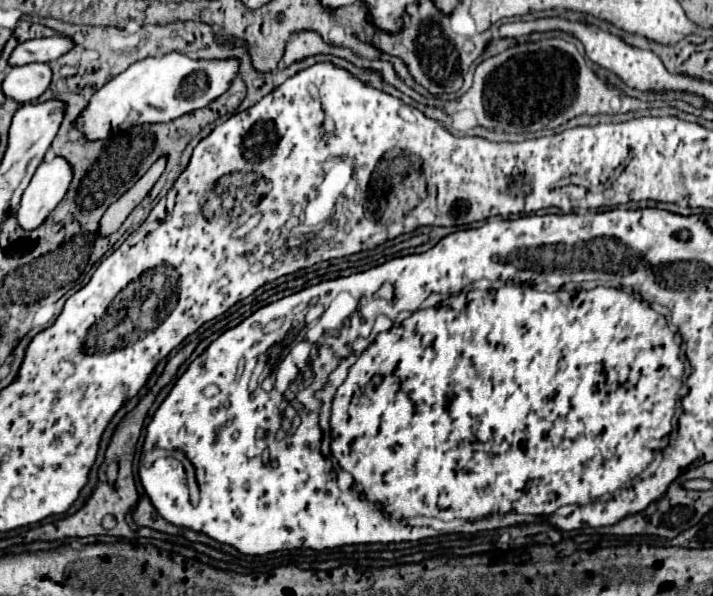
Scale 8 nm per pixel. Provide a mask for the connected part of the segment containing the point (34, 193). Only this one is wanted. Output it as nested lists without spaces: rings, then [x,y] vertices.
[[[57,155],[51,161],[43,161],[23,193],[21,207],[17,211],[19,225],[27,231],[37,229],[65,197],[71,177],[71,165],[65,157]]]

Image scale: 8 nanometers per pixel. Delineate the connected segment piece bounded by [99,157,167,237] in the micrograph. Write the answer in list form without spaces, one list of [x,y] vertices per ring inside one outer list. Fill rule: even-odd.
[[[159,157],[159,161],[155,161],[151,165],[151,169],[125,193],[121,195],[103,215],[101,219],[101,225],[99,225],[99,235],[111,235],[115,233],[123,221],[127,219],[127,215],[143,201],[143,197],[147,197],[147,193],[151,191],[151,187],[155,185],[155,181],[161,177],[163,169],[165,169],[165,163],[167,163],[167,157]]]

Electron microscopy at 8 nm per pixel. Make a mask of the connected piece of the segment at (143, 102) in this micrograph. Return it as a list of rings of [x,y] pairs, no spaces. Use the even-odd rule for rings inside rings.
[[[177,51],[161,57],[147,57],[101,87],[75,121],[75,127],[81,129],[89,141],[93,141],[125,131],[133,125],[173,121],[185,113],[203,109],[221,97],[237,73],[239,59],[189,59]]]

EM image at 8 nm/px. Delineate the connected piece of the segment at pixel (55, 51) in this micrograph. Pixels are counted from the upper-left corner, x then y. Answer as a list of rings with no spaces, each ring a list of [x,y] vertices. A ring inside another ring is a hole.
[[[55,35],[55,37],[41,37],[41,39],[29,39],[13,51],[9,63],[11,65],[25,65],[25,63],[47,63],[63,53],[71,51],[71,45],[75,45],[69,37]]]

